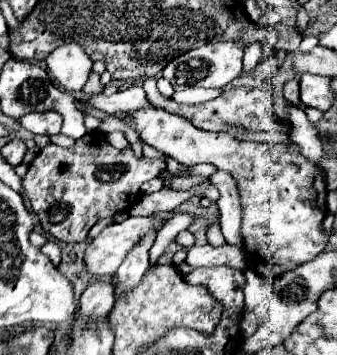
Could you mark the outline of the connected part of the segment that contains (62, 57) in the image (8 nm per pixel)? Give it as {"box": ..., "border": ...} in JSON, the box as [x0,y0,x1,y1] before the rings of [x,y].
{"box":[47,42,91,92],"border":[[[67,42],[59,46],[55,52],[47,56],[47,68],[53,78],[67,90],[79,92],[91,74],[91,58],[83,52],[83,48],[75,42]]]}

